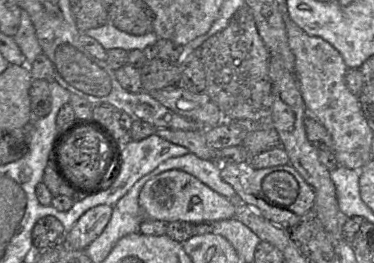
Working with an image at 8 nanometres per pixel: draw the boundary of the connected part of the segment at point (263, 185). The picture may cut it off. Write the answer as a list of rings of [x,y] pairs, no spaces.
[[[250,162],[221,164],[221,178],[233,187],[242,203],[282,228],[293,226],[314,210],[313,188],[290,164],[263,169],[253,167]]]

